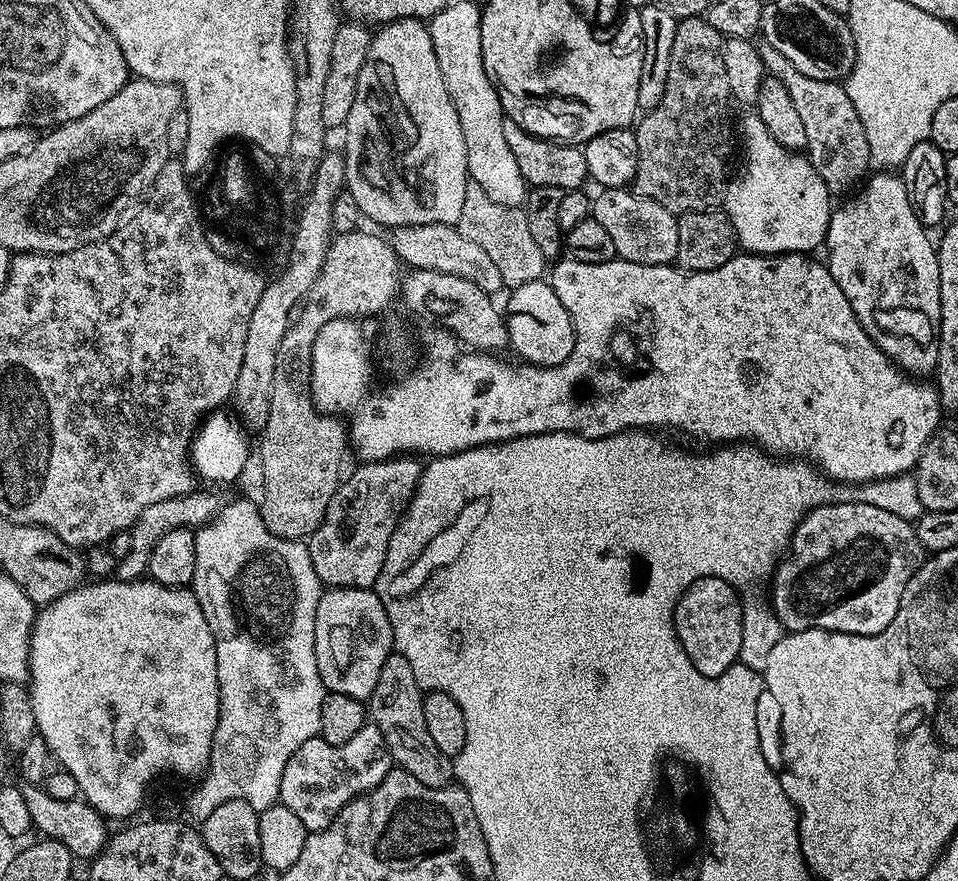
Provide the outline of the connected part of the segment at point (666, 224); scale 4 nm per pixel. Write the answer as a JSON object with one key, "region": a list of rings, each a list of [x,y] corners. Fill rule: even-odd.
{"region":[[[605,188],[590,200],[591,219],[608,231],[617,257],[646,266],[672,264],[678,254],[678,216],[628,188]]]}

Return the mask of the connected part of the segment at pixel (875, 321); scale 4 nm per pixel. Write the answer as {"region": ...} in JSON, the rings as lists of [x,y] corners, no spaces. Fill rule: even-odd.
{"region":[[[888,170],[875,174],[863,181],[853,200],[833,211],[826,267],[834,282],[842,286],[862,330],[888,359],[913,378],[928,378],[936,371],[940,333],[936,244],[924,233],[925,225],[910,206],[903,175]]]}

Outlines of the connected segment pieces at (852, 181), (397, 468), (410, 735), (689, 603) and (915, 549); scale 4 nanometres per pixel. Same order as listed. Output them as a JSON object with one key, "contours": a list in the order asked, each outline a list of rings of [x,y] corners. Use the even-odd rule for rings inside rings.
{"contours":[[[[761,43],[758,49],[767,75],[784,83],[794,102],[794,110],[798,110],[798,118],[802,118],[808,143],[806,155],[814,170],[818,170],[822,182],[826,182],[833,194],[844,192],[847,188],[855,189],[869,171],[870,146],[866,142],[862,118],[858,118],[858,110],[854,110],[854,102],[850,102],[847,87],[835,80],[810,78],[794,70],[789,60],[782,58],[774,46]]],[[[401,454],[391,460],[370,460],[359,465],[352,473],[345,475],[336,488],[330,506],[326,506],[324,521],[307,537],[306,543],[310,562],[314,562],[314,574],[318,574],[321,585],[328,588],[371,588],[375,589],[378,574],[382,574],[382,562],[386,562],[386,550],[390,538],[404,517],[412,495],[420,481],[422,464],[415,455]]],[[[393,651],[392,655],[386,658],[382,666],[382,674],[378,674],[378,686],[374,686],[374,694],[366,702],[366,712],[371,723],[375,724],[378,730],[382,730],[382,738],[386,738],[386,746],[390,750],[393,761],[404,771],[414,774],[422,786],[431,788],[447,788],[454,780],[454,760],[453,757],[444,756],[438,746],[434,746],[434,738],[430,738],[430,730],[426,730],[426,718],[422,714],[425,693],[418,686],[414,678],[414,670],[402,654]]],[[[721,576],[698,578],[681,595],[673,614],[676,639],[686,650],[690,662],[702,674],[720,676],[740,659],[742,634],[744,633],[744,604],[739,600],[737,589]]],[[[855,498],[842,500],[831,504],[823,504],[804,515],[802,522],[792,534],[790,550],[784,553],[780,563],[776,566],[776,571],[770,577],[770,585],[772,584],[770,607],[781,629],[788,632],[801,632],[807,628],[821,628],[822,630],[830,630],[831,632],[854,634],[855,636],[873,636],[874,634],[878,634],[882,630],[886,630],[886,626],[890,626],[890,622],[894,622],[894,614],[898,614],[900,603],[902,602],[902,594],[906,590],[910,578],[914,578],[916,571],[925,562],[926,553],[922,542],[918,542],[916,525],[913,521],[898,518],[898,514],[890,514],[890,510],[881,510],[881,508],[873,504],[865,504],[863,500]]]]}

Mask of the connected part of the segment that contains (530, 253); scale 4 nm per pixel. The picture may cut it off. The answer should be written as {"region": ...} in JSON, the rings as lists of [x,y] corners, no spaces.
{"region":[[[470,182],[466,186],[462,218],[458,218],[458,222],[454,225],[462,234],[462,238],[475,242],[494,261],[498,274],[502,274],[504,288],[508,290],[522,286],[526,282],[534,282],[545,275],[544,252],[540,249],[535,234],[532,233],[533,221],[529,213],[524,211],[523,207],[511,208],[502,206],[502,202],[493,202],[482,191],[482,186]]]}

